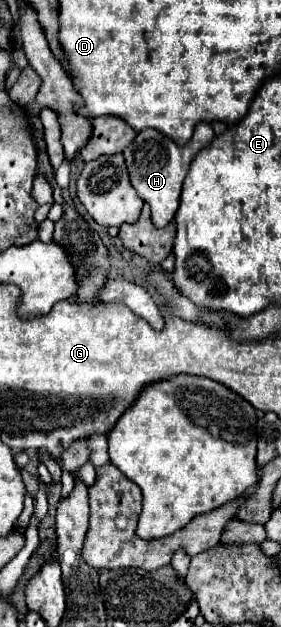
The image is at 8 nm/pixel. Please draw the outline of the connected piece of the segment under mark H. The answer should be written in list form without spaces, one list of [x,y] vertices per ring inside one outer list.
[[[200,123],[200,125],[196,125],[190,143],[184,145],[184,147],[178,147],[178,145],[174,145],[174,141],[170,141],[160,131],[144,129],[124,149],[126,151],[126,167],[128,167],[130,183],[136,189],[136,193],[150,205],[152,223],[156,227],[164,227],[174,219],[178,203],[180,203],[182,183],[184,183],[184,177],[186,177],[186,173],[190,169],[190,163],[192,163],[194,155],[212,141],[212,137],[214,137],[212,127],[208,123]]]

